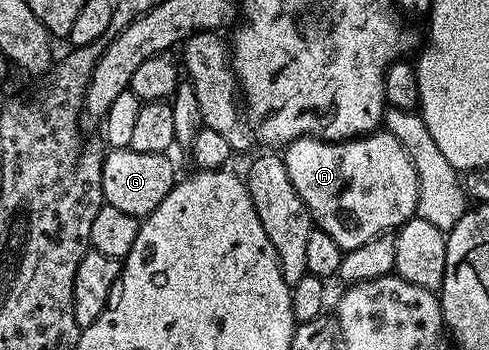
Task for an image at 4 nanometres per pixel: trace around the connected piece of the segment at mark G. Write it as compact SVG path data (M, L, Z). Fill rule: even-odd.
M126 147L109 149L106 154L105 162L101 165L101 193L105 196L104 200L138 219L144 219L149 216L151 211L155 211L155 207L159 207L159 203L163 203L163 199L167 199L167 195L179 180L179 172L177 173L176 167L173 166L173 161L169 158L171 156L168 152L144 154Z

